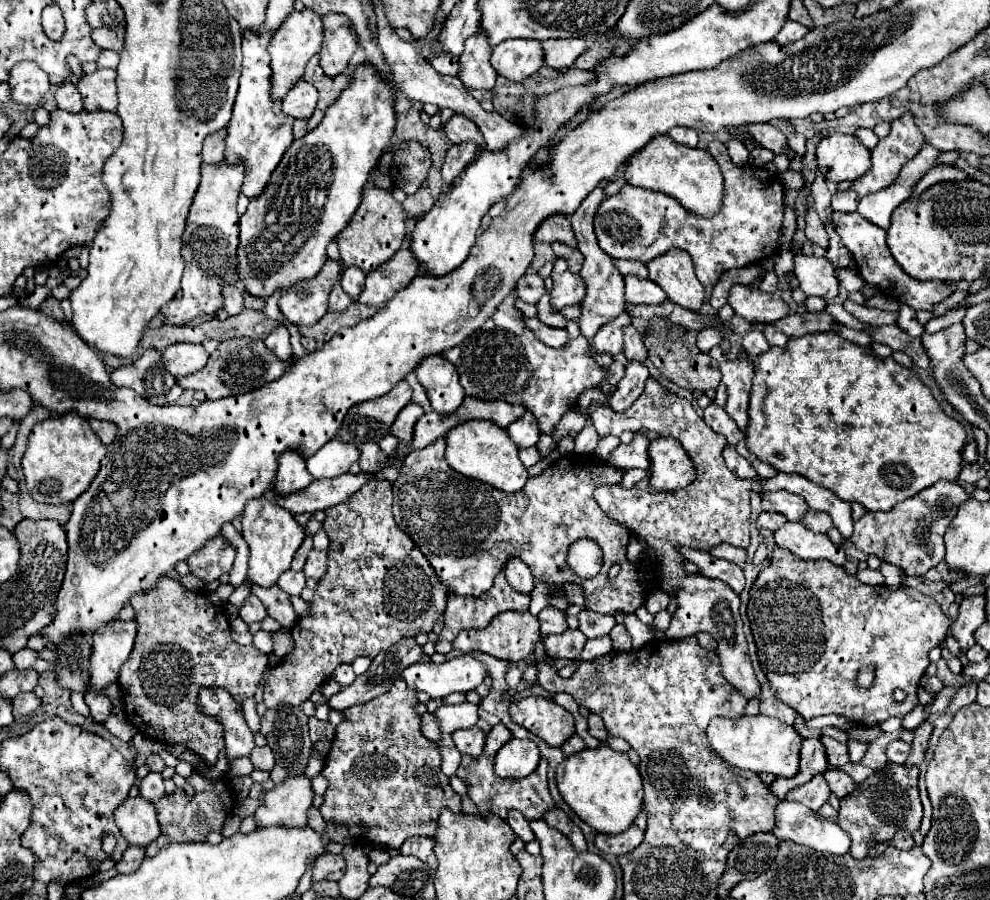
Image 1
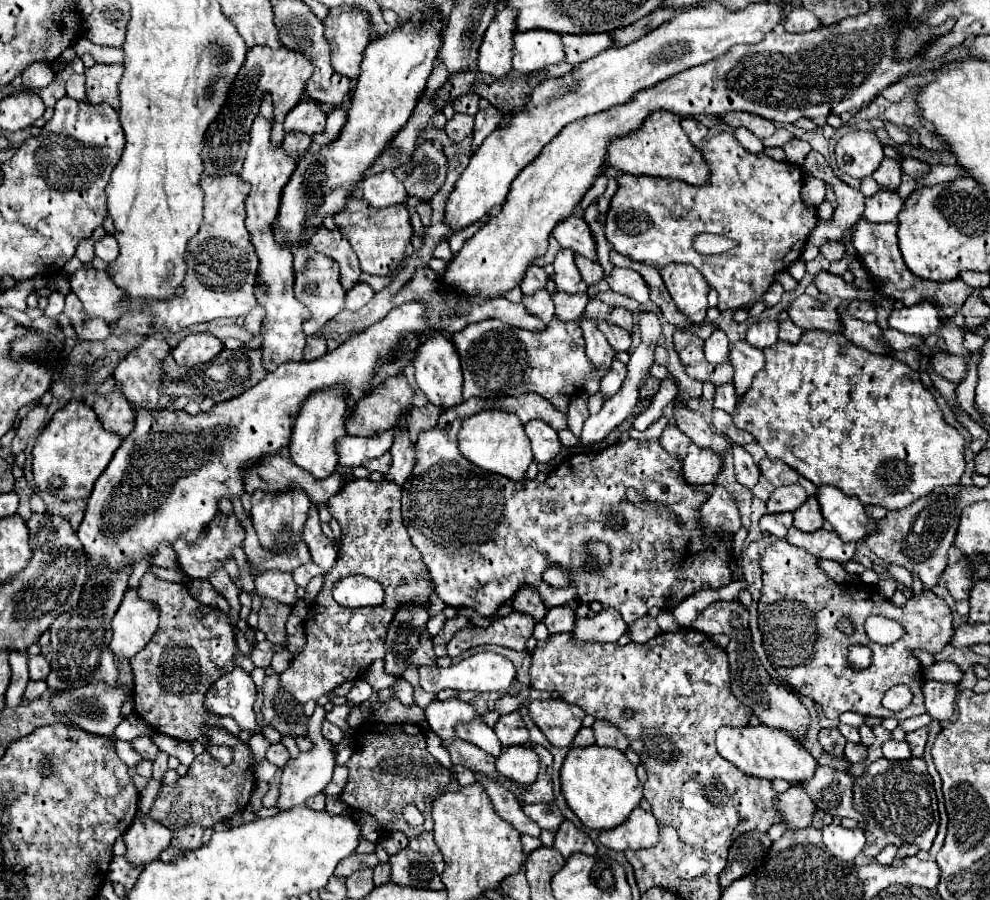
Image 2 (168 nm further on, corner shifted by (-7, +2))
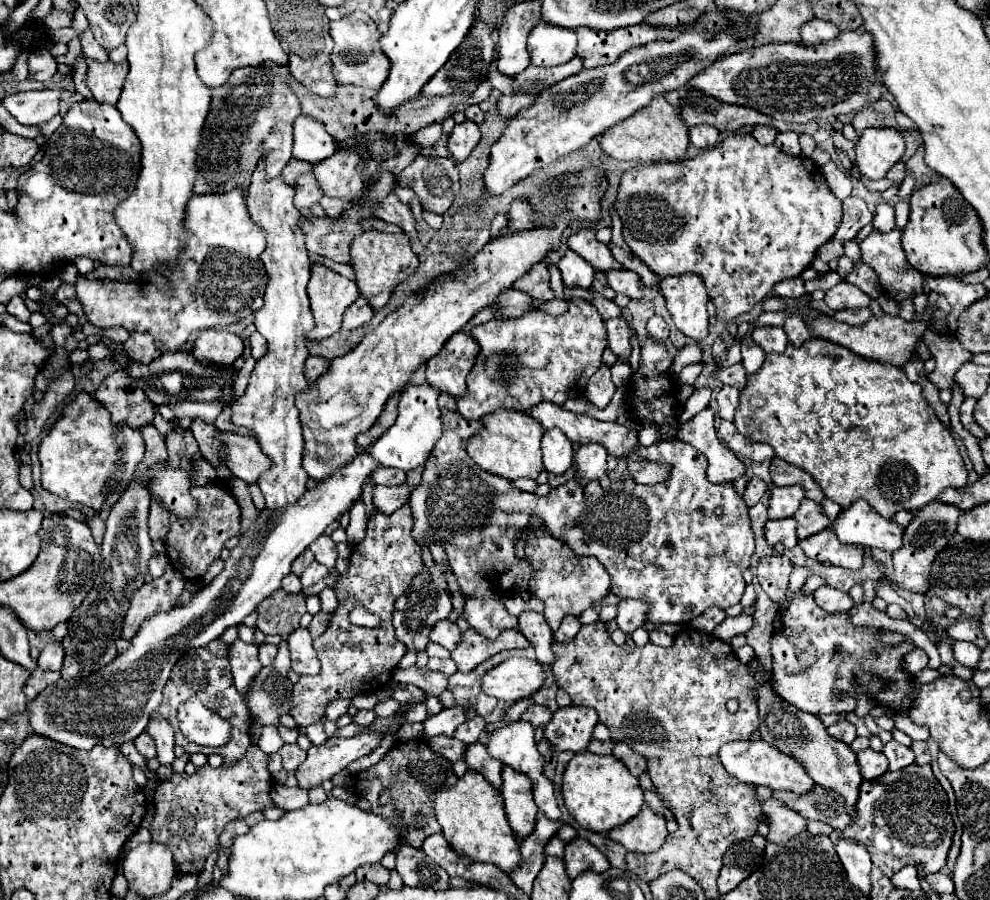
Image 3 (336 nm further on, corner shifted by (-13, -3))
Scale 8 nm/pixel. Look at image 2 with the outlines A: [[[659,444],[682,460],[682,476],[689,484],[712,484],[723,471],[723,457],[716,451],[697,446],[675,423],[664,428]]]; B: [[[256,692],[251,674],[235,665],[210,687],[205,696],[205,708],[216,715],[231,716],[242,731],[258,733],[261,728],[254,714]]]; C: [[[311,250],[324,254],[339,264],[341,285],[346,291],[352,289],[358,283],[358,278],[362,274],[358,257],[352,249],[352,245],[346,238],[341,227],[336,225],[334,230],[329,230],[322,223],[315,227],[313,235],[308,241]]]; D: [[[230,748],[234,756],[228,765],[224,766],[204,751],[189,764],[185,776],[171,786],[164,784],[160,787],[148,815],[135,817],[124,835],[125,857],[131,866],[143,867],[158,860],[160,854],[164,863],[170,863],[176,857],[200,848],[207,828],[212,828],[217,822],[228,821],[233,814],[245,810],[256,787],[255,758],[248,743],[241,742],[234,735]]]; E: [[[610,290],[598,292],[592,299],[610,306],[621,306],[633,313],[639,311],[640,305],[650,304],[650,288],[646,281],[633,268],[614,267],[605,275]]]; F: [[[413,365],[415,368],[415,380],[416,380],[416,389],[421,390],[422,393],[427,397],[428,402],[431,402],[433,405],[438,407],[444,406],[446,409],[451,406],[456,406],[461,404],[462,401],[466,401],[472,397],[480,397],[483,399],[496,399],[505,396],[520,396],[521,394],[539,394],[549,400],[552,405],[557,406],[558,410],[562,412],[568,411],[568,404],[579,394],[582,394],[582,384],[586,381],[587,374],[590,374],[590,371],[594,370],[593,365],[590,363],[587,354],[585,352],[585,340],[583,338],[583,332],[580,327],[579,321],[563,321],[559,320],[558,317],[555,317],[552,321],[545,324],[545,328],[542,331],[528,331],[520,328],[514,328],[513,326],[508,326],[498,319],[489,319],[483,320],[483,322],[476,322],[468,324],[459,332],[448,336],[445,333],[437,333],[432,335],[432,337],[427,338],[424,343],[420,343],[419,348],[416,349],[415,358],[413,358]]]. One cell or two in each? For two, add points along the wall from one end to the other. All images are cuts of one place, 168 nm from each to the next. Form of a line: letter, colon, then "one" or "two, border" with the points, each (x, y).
A: one
B: one
C: one
D: two, border (146, 815), (161, 823), (171, 834), (170, 841), (162, 854)
E: two, border (610, 289), (631, 297), (640, 304)
F: two, border (450, 336), (459, 355), (463, 400)

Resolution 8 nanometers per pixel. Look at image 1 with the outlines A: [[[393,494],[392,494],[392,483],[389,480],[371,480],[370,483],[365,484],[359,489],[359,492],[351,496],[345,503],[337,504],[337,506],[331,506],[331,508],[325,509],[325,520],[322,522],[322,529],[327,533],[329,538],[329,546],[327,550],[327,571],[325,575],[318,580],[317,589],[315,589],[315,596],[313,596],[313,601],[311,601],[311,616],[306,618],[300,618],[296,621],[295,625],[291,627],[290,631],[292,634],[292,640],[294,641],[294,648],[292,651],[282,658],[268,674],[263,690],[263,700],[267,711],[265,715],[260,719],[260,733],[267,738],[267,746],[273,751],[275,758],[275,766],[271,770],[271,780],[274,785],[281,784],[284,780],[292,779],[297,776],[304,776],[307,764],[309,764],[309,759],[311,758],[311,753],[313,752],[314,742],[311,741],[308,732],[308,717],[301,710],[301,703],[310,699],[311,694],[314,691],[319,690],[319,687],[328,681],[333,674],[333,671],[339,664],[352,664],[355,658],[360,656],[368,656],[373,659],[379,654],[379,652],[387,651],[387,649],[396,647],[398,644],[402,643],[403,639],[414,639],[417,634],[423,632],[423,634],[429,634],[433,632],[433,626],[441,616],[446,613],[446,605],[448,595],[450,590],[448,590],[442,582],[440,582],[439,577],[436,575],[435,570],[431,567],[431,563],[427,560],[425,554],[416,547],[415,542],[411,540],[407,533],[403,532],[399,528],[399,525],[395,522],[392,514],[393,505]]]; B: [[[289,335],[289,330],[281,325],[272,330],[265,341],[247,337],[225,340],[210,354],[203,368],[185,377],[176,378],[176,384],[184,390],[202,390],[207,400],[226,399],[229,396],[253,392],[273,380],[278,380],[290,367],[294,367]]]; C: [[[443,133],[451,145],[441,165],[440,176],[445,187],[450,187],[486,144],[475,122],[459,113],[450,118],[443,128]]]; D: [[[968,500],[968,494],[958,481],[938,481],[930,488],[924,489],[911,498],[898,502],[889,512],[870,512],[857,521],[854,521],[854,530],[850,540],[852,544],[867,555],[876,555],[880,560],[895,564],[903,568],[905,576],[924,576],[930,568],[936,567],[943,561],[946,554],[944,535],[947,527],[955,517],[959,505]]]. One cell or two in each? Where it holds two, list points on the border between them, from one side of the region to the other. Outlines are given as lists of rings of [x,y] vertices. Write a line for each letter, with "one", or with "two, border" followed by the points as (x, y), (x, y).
A: two, border (299, 707), (283, 704), (267, 709)
B: two, border (264, 341), (263, 343), (278, 357), (281, 359), (291, 359)
C: two, border (451, 144), (473, 142), (479, 150)
D: one

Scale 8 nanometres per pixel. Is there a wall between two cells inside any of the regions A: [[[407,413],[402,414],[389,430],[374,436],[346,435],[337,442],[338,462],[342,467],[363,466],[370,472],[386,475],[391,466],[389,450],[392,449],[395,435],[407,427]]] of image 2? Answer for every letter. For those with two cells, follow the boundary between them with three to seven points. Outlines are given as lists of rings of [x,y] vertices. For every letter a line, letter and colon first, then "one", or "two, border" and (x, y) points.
A: two, border (388, 451), (385, 451), (379, 457), (368, 459), (363, 465)

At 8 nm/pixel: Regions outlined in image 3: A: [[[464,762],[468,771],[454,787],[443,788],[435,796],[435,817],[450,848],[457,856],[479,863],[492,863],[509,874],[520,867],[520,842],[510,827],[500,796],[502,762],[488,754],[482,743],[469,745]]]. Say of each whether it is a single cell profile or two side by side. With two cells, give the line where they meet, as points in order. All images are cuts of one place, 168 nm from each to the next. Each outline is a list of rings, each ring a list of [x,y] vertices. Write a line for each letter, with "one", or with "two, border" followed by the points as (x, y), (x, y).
A: two, border (468, 768), (479, 772), (499, 791)

